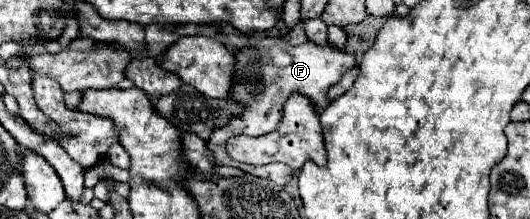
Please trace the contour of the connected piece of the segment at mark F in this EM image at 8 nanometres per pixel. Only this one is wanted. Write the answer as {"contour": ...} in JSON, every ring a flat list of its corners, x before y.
{"contour":[[267,37,261,43,257,43,255,47,243,47,239,51,235,51,235,69,233,69,233,83,231,83,231,97,229,99,241,103,243,109,237,117,231,117,227,125,213,129,211,137,207,139,207,149,213,153,213,163,215,165,231,165,231,167,239,168,255,177,271,179,273,183,285,187,293,177,293,171,287,165,271,163,254,166,233,161,225,153,227,139,233,135,261,137,261,135,275,131,277,121,281,119,283,103,287,101,287,97,291,93,301,93,321,113,331,103,327,99,329,87,337,85,339,79,343,77,343,73,349,71,351,67,355,67,355,57,351,53,335,51,329,45,319,47,311,41,293,47,293,45,285,45,285,41,281,41,279,37,271,37,271,41]]}

